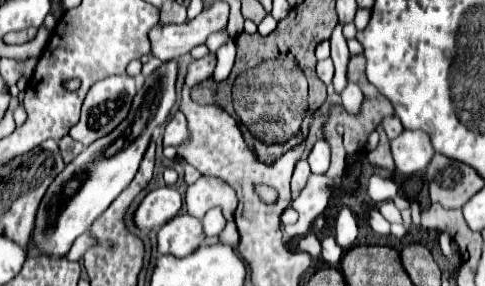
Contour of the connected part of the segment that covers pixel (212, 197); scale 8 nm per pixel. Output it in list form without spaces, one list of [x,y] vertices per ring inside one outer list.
[[[201,177],[193,185],[189,185],[187,195],[185,195],[189,215],[201,219],[209,209],[213,209],[217,205],[229,207],[229,203],[231,203],[231,225],[233,225],[237,197],[235,197],[233,187],[231,187],[231,195],[229,195],[229,189],[223,183],[225,181],[217,179],[217,177]]]

